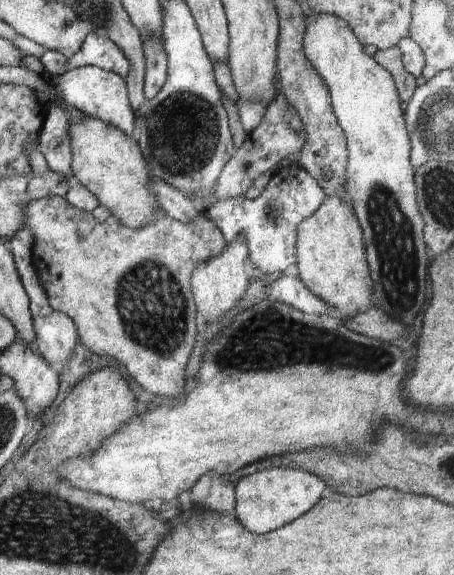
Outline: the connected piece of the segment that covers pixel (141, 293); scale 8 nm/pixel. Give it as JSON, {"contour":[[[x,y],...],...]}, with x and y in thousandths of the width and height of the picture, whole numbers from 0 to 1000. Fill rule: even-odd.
{"contour":[[[108,341],[66,351],[64,358],[57,360],[53,395],[66,398],[77,414],[68,435],[73,457],[110,532],[121,541],[141,544],[148,551],[156,553],[156,558],[170,570],[172,591],[181,597],[181,602],[198,609],[200,614],[211,614],[220,623],[238,623],[242,619],[247,626],[264,630],[269,638],[280,643],[280,649],[308,671],[317,671],[326,682],[335,682],[344,689],[388,692],[407,682],[412,678],[412,654],[407,647],[419,626],[419,612],[423,612],[427,595],[432,595],[427,591],[432,588],[432,557],[427,557],[432,553],[432,529],[427,529],[427,515],[423,515],[421,480],[438,456],[458,454],[500,431],[498,416],[491,412],[485,398],[471,390],[471,384],[441,369],[423,388],[407,391],[370,376],[359,365],[350,379],[335,391],[311,398],[289,398],[267,391],[264,384],[249,376],[227,388],[216,388],[207,383],[200,369],[172,365],[143,343]]]}

